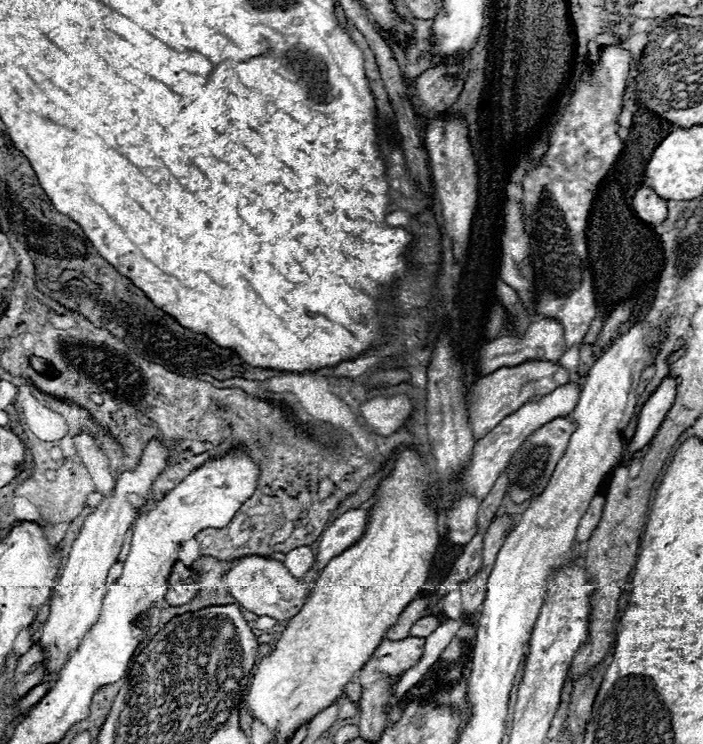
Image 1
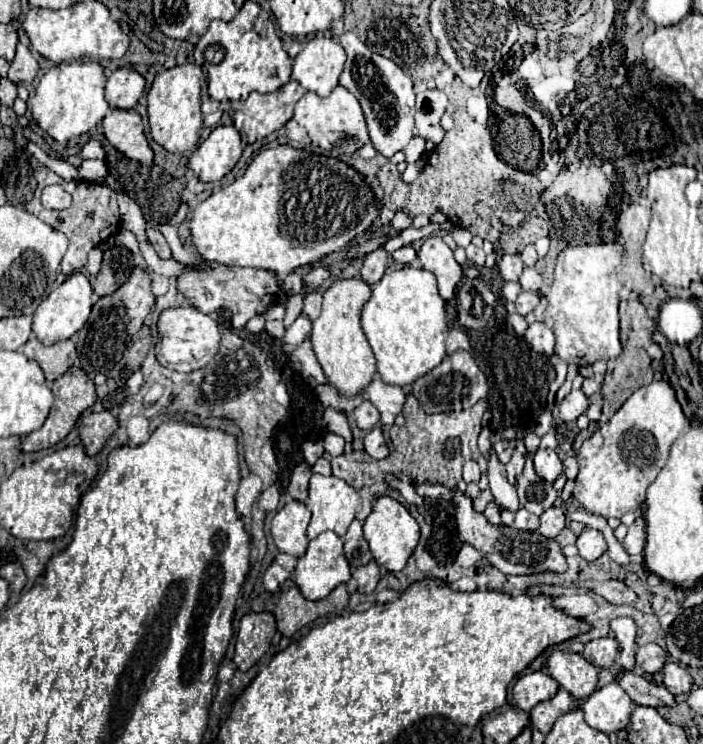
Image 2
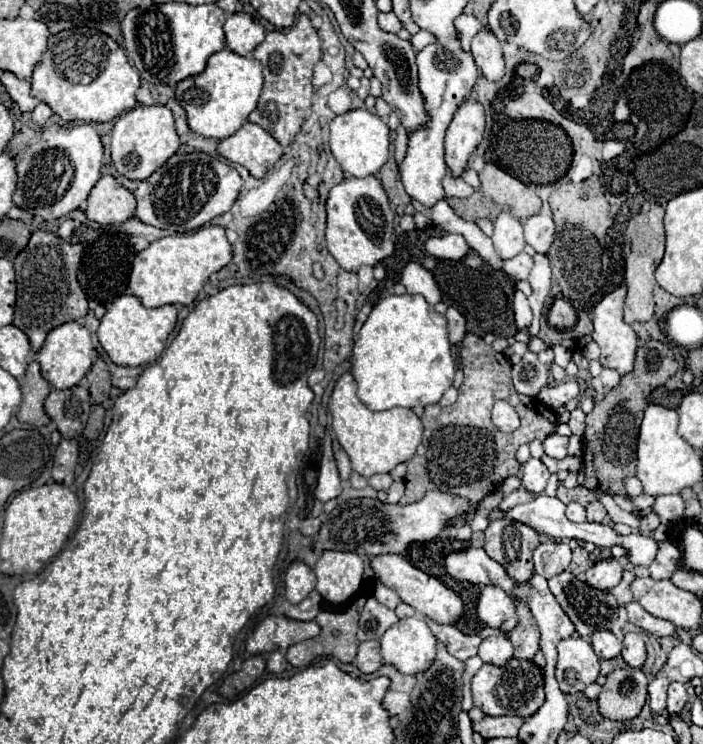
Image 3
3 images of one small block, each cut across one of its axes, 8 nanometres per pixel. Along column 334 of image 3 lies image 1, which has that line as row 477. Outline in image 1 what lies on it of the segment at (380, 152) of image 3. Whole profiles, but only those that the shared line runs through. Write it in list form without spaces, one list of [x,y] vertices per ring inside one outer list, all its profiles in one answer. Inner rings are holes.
[[[150,440],[140,456],[140,462],[134,470],[126,470],[118,476],[116,486],[110,494],[104,496],[104,500],[92,510],[92,514],[86,516],[82,530],[78,538],[74,540],[74,546],[70,550],[70,556],[60,570],[60,580],[54,586],[54,596],[50,602],[50,614],[46,622],[40,628],[40,642],[46,642],[46,660],[48,660],[48,672],[56,674],[68,660],[70,650],[76,650],[82,644],[82,638],[94,626],[98,620],[98,614],[102,610],[102,598],[108,590],[106,576],[112,564],[118,560],[118,552],[124,542],[126,530],[134,524],[138,518],[138,510],[130,504],[128,494],[138,494],[146,498],[150,494],[150,488],[154,480],[160,476],[160,472],[166,468],[166,460],[170,456],[170,450],[166,442]]]

